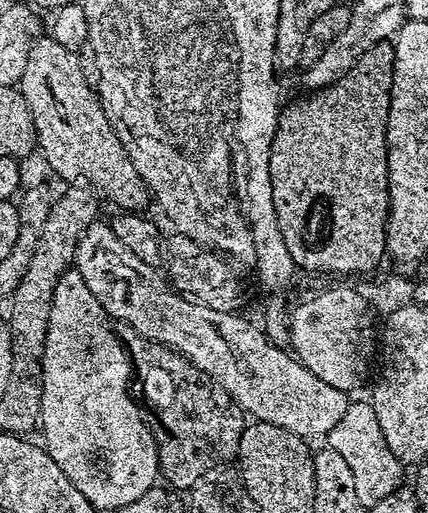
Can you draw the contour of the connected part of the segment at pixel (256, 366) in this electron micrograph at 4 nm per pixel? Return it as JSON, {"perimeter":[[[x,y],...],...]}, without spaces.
{"perimeter":[[[95,221],[87,223],[77,235],[72,260],[73,270],[80,273],[82,285],[100,301],[111,320],[126,323],[136,333],[140,333],[153,343],[163,343],[181,355],[204,373],[211,375],[225,389],[228,397],[247,416],[260,423],[280,425],[292,433],[303,437],[310,435],[325,436],[337,422],[348,403],[347,392],[320,381],[316,373],[307,369],[289,350],[281,351],[279,344],[266,334],[261,326],[249,323],[244,316],[234,311],[217,311],[208,305],[184,297],[182,292],[175,291],[169,282],[151,264],[140,261],[136,253],[131,253],[112,233],[109,222]]]}

